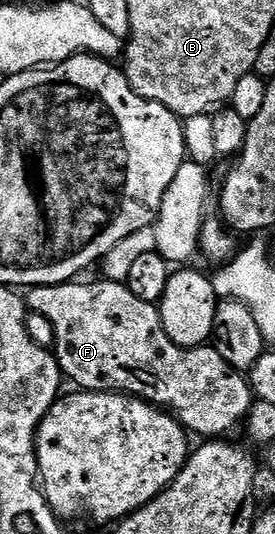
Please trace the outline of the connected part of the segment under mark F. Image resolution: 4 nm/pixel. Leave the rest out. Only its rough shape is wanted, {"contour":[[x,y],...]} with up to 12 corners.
{"contour":[[121,282],[33,286],[64,379],[244,425],[251,383]]}

